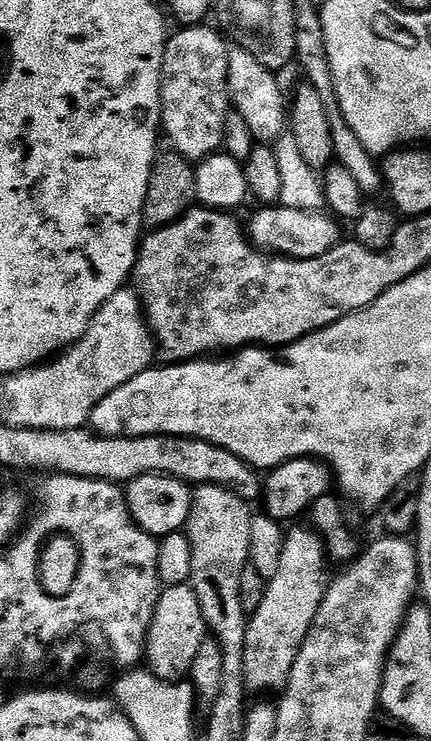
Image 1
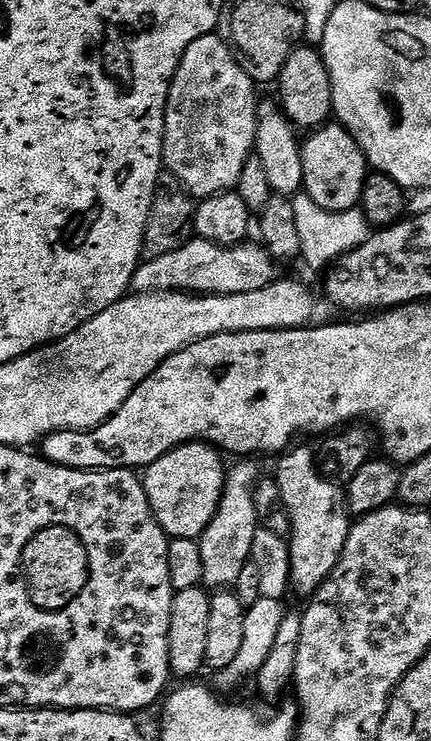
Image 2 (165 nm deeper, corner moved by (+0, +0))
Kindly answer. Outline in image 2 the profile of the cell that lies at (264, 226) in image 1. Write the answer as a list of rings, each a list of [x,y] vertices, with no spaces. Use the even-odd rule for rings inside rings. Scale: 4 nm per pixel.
[[[193,238],[178,250],[162,254],[162,258],[144,260],[132,276],[132,288],[136,292],[186,292],[209,296],[250,294],[250,290],[262,290],[270,286],[277,279],[276,268],[277,261],[259,243],[225,246]]]

